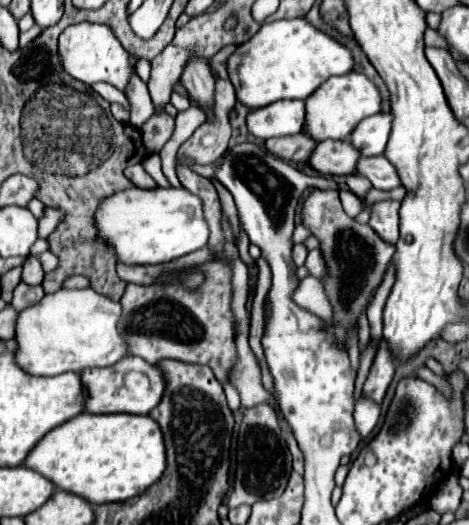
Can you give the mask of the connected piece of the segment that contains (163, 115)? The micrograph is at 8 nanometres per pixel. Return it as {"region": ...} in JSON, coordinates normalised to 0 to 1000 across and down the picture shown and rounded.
{"region":[[[341,211],[328,215],[299,246],[303,246],[307,276],[324,288],[341,288],[371,253],[371,227],[354,211]]]}

